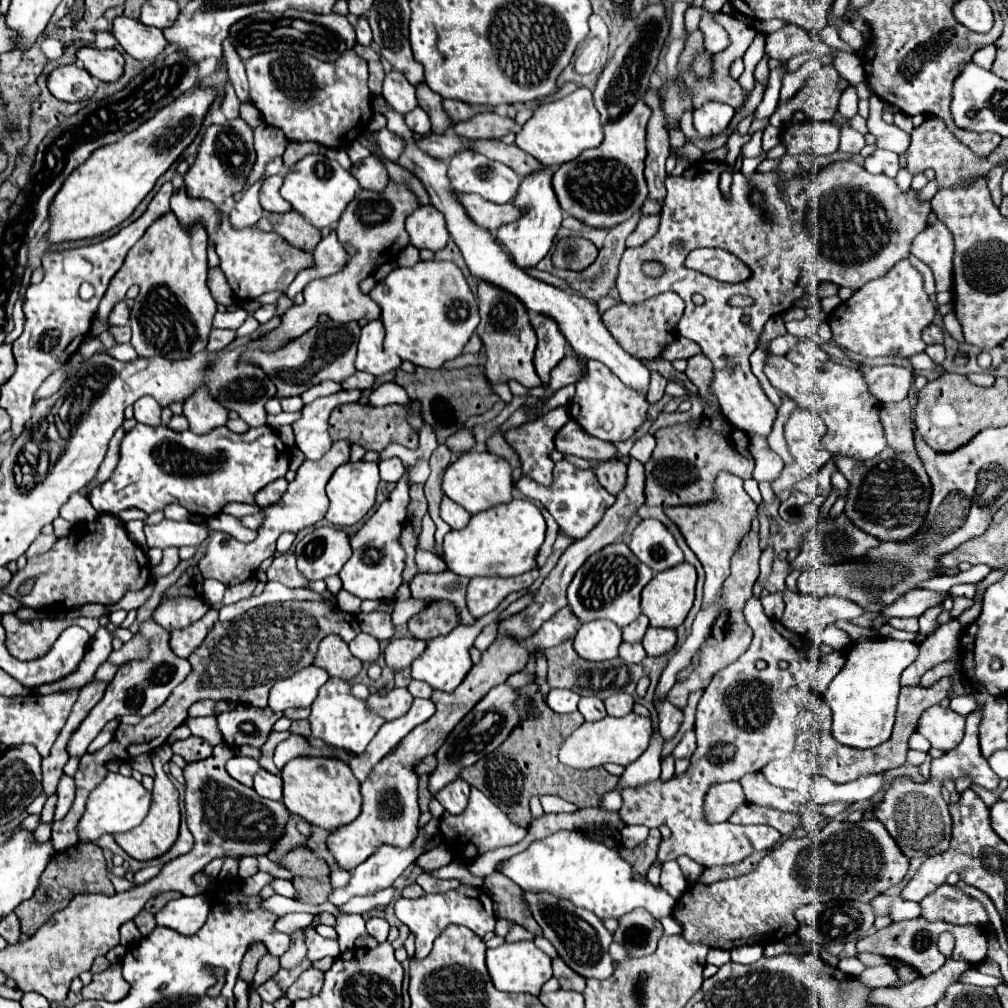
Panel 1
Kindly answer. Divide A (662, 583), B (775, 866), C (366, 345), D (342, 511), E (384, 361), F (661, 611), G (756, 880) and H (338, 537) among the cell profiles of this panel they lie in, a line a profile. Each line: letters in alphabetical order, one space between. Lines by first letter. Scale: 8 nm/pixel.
A F
B G
C E
D
H

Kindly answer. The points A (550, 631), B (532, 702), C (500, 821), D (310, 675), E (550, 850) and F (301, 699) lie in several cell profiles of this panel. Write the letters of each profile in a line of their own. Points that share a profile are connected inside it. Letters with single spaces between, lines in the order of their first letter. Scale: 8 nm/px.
A
B
C
D F
E

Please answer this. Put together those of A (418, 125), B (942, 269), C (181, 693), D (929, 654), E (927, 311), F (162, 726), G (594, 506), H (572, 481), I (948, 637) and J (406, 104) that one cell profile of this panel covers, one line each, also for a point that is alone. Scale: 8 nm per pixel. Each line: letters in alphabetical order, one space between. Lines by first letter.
A
B
C F
D I
E
G H
J

